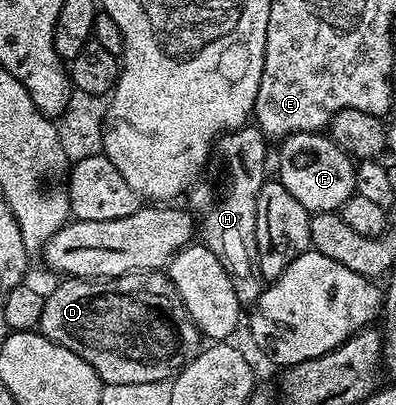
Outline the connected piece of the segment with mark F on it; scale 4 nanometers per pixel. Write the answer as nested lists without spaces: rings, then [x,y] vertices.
[[[296,132],[280,141],[276,179],[310,214],[337,212],[356,193],[357,164],[328,135],[321,132]]]

